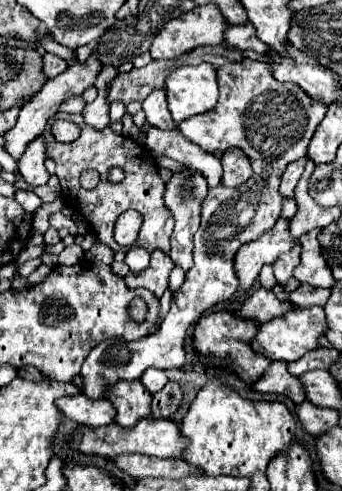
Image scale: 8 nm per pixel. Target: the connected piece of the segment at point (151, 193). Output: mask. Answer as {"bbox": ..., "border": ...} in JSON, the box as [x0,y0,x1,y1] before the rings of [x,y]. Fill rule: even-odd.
{"bbox":[45,113,173,251],"border":[[[57,113],[55,117],[49,119],[47,127],[45,127],[45,139],[49,143],[47,147],[47,157],[53,157],[57,163],[57,177],[61,181],[61,189],[63,189],[63,197],[67,197],[67,203],[81,213],[81,217],[91,225],[93,233],[99,237],[99,241],[103,241],[105,245],[109,245],[113,251],[123,251],[121,245],[117,245],[117,241],[113,239],[113,227],[115,221],[119,217],[119,213],[127,211],[127,209],[135,209],[143,215],[143,227],[141,227],[141,235],[135,241],[133,247],[143,247],[147,251],[153,249],[161,249],[161,251],[169,251],[169,237],[173,233],[173,217],[169,215],[167,207],[163,205],[163,191],[165,191],[165,183],[159,177],[155,159],[151,155],[151,151],[143,145],[137,145],[133,139],[123,137],[113,133],[109,127],[103,131],[95,131],[93,127],[85,125],[81,115],[63,115]],[[57,119],[67,119],[75,125],[79,125],[81,129],[81,141],[73,141],[73,143],[61,143],[53,137],[51,127]],[[111,167],[123,167],[125,169],[125,179],[119,185],[113,185],[109,181],[109,169]],[[83,169],[97,169],[101,175],[99,187],[95,187],[93,191],[87,191],[81,187],[79,183],[79,175]]]}

